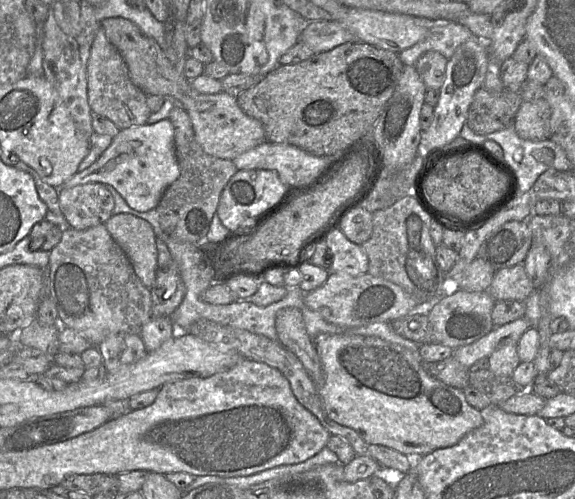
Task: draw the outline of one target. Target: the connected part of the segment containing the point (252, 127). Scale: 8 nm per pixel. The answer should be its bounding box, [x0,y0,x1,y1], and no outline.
[101,17,265,160]

